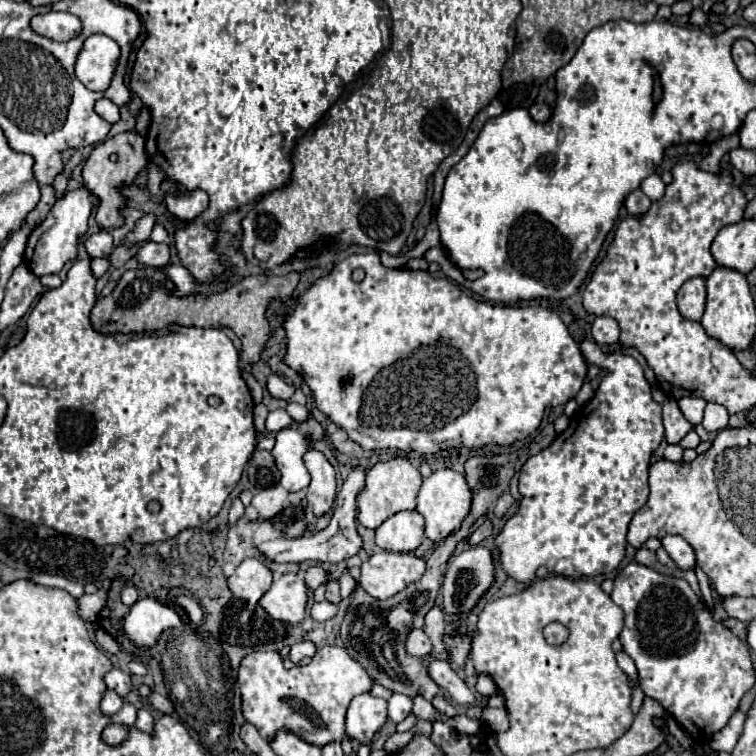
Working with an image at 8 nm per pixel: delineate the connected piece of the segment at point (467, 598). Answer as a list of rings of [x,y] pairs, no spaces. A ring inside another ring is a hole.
[[[475,546],[475,548],[469,548],[465,552],[461,552],[459,556],[453,556],[447,562],[447,572],[443,576],[443,586],[441,586],[441,592],[439,592],[441,610],[445,614],[451,614],[451,616],[469,614],[477,606],[479,598],[483,598],[483,594],[493,586],[493,582],[495,582],[493,572],[495,572],[493,554],[491,554],[489,548]]]

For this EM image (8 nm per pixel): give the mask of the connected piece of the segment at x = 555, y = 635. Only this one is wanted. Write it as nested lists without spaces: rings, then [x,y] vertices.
[[[559,622],[549,624],[543,634],[545,634],[545,640],[547,640],[549,644],[555,644],[555,646],[567,642],[567,638],[569,638],[569,630],[567,630],[563,624],[559,624]]]

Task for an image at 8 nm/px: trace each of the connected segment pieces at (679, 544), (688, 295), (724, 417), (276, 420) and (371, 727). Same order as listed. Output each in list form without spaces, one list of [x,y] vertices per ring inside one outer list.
[[[665,536],[661,540],[661,544],[663,544],[663,548],[667,550],[667,554],[675,560],[675,564],[681,570],[689,570],[689,568],[695,566],[695,552],[687,544],[685,538],[681,538],[681,536]]]
[[[705,278],[687,280],[677,292],[679,312],[689,320],[701,320],[705,312]]]
[[[709,404],[705,408],[705,418],[701,424],[705,430],[717,430],[719,432],[727,426],[727,420],[729,420],[729,414],[721,404]]]
[[[277,408],[277,410],[269,412],[267,422],[265,422],[267,432],[279,432],[279,430],[283,430],[283,428],[289,428],[291,424],[293,424],[293,418],[287,414],[285,408]]]
[[[359,694],[347,710],[347,736],[367,742],[387,720],[387,700],[373,694]]]

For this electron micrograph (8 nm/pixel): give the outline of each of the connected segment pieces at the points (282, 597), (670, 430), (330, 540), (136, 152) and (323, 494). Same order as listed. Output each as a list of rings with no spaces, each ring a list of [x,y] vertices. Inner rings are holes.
[[[289,572],[279,576],[271,588],[263,594],[259,604],[273,616],[275,620],[297,624],[305,618],[307,610],[307,582],[301,574]]]
[[[667,398],[663,402],[663,424],[665,424],[665,440],[671,444],[679,444],[681,438],[693,430],[693,424],[683,416],[675,398]]]
[[[353,466],[349,476],[343,482],[341,492],[337,494],[335,502],[335,512],[331,516],[331,524],[317,532],[315,536],[305,536],[305,538],[279,538],[273,542],[263,542],[257,548],[273,562],[341,562],[347,560],[349,556],[355,556],[363,548],[363,540],[355,528],[355,508],[357,508],[357,494],[365,486],[365,474],[367,470],[363,466]]]
[[[121,132],[101,144],[97,144],[93,148],[93,152],[89,154],[85,166],[83,166],[82,176],[84,185],[91,194],[95,194],[99,198],[99,206],[95,212],[95,220],[101,228],[109,230],[115,226],[121,226],[121,216],[119,216],[119,208],[123,206],[123,198],[119,194],[121,182],[131,182],[139,170],[143,170],[147,166],[147,156],[145,156],[145,138],[139,132]],[[117,154],[117,160],[113,162],[109,156]]]
[[[311,448],[305,454],[305,466],[311,474],[307,502],[313,508],[313,516],[321,518],[331,512],[335,502],[335,470],[321,452]]]

